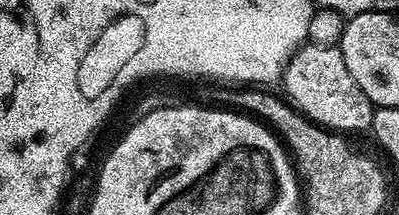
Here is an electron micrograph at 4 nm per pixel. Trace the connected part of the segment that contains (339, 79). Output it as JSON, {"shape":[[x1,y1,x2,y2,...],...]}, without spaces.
{"shape":[[306,42,289,58,285,66,283,81,288,103,292,104,301,115,330,129,338,134,361,132,372,129,374,104,355,86,355,78,351,78,351,70,347,70,347,62,343,62,340,47,329,44,312,44]]}

